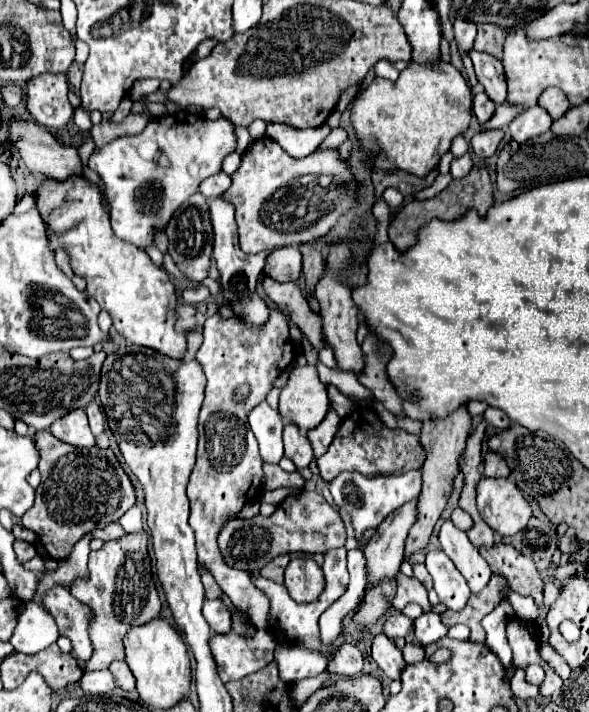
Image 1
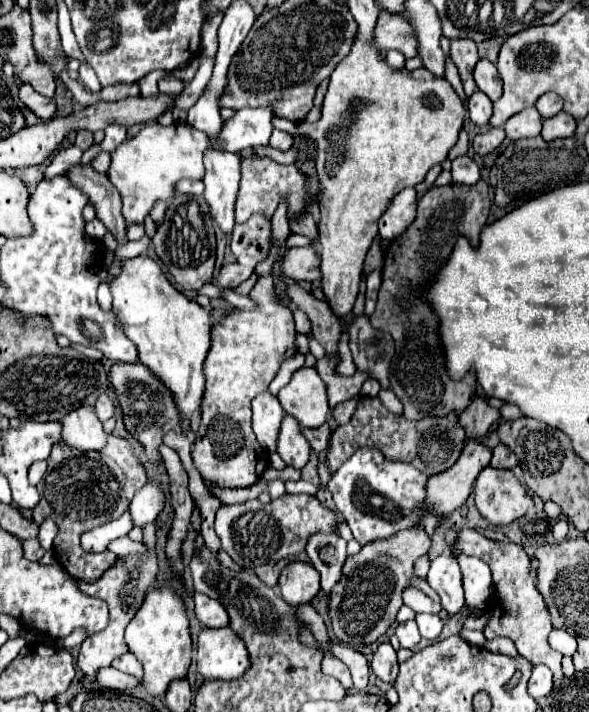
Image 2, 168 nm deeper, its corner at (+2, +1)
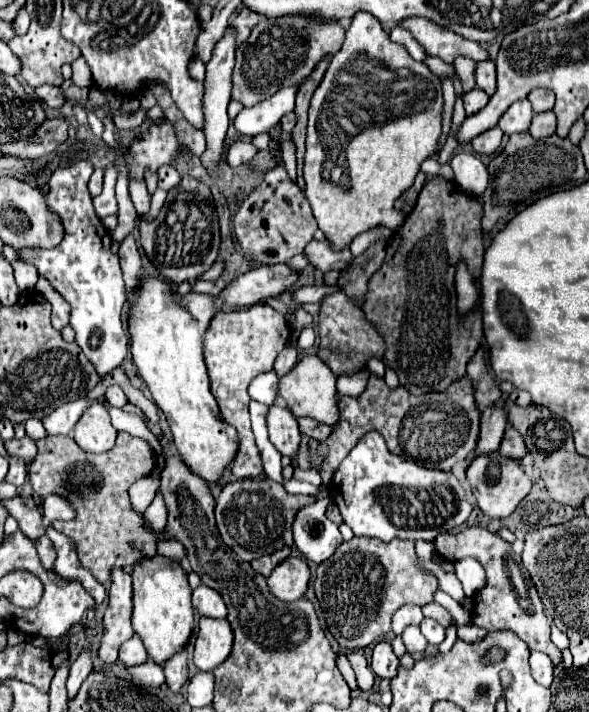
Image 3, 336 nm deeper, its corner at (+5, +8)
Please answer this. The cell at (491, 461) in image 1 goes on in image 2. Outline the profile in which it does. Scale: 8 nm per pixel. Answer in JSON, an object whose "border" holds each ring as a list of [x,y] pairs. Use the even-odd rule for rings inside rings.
{"border":[[[496,445],[494,447],[494,455],[492,455],[492,467],[498,467],[498,469],[514,469],[518,465],[518,459],[516,455],[506,447],[506,445]]]}

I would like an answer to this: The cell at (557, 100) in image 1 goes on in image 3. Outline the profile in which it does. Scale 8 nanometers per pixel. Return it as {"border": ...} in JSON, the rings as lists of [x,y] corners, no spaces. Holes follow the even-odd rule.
{"border":[[[535,88],[527,98],[533,104],[535,112],[547,112],[547,110],[553,110],[555,106],[555,94],[547,88]]]}

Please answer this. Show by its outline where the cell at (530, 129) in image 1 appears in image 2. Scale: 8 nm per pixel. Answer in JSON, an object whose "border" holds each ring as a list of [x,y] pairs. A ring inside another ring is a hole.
{"border":[[[536,107],[522,109],[520,113],[512,115],[504,125],[506,137],[512,141],[522,139],[522,137],[536,137],[540,135],[540,129],[542,129],[542,117],[538,115]]]}

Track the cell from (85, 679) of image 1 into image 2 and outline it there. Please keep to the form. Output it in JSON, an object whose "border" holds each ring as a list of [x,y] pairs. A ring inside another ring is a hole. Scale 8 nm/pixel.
{"border":[[[104,667],[102,671],[98,671],[98,683],[102,687],[108,687],[108,689],[126,691],[126,689],[134,689],[138,687],[142,681],[132,677],[132,675],[126,675],[114,667]]]}

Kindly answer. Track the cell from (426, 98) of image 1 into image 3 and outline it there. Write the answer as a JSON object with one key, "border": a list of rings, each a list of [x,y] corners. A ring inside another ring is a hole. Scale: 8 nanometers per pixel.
{"border":[[[357,12],[353,16],[353,22],[351,26],[347,28],[347,34],[345,34],[345,42],[341,46],[341,50],[331,58],[329,62],[329,68],[319,84],[319,88],[315,90],[313,94],[313,100],[311,100],[311,108],[309,108],[309,124],[307,124],[307,152],[305,152],[305,182],[307,182],[307,188],[305,188],[305,196],[307,200],[311,202],[311,208],[313,208],[313,216],[319,224],[319,228],[323,230],[327,242],[331,244],[333,250],[343,250],[345,246],[349,246],[353,242],[355,236],[359,236],[361,232],[369,230],[369,228],[375,228],[379,224],[391,228],[391,230],[397,230],[405,216],[395,212],[395,200],[407,190],[411,188],[417,172],[421,170],[421,164],[435,156],[437,154],[437,148],[439,148],[439,138],[441,138],[441,128],[443,128],[443,92],[441,92],[441,82],[439,78],[423,64],[423,62],[417,62],[413,60],[403,46],[399,44],[393,44],[389,40],[389,36],[385,34],[385,30],[381,28],[379,20],[375,20],[375,16],[371,16],[369,12]],[[367,108],[387,108],[387,120],[385,122],[379,122],[379,124],[373,124],[369,122],[369,114],[367,114]]]}

